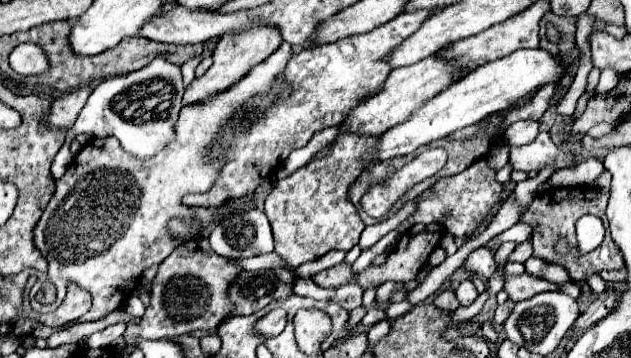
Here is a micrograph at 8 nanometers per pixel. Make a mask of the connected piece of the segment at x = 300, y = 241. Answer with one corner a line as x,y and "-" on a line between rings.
354,133
340,135
332,147
332,153
322,159
310,161
306,167
294,171
286,179
278,179
272,193
266,197
264,213
270,219
276,253
290,265
300,267
306,261
314,261
330,249
350,251
364,231
364,223
358,217
354,205
348,199
350,183
362,171
362,155
374,149
376,137
358,137

